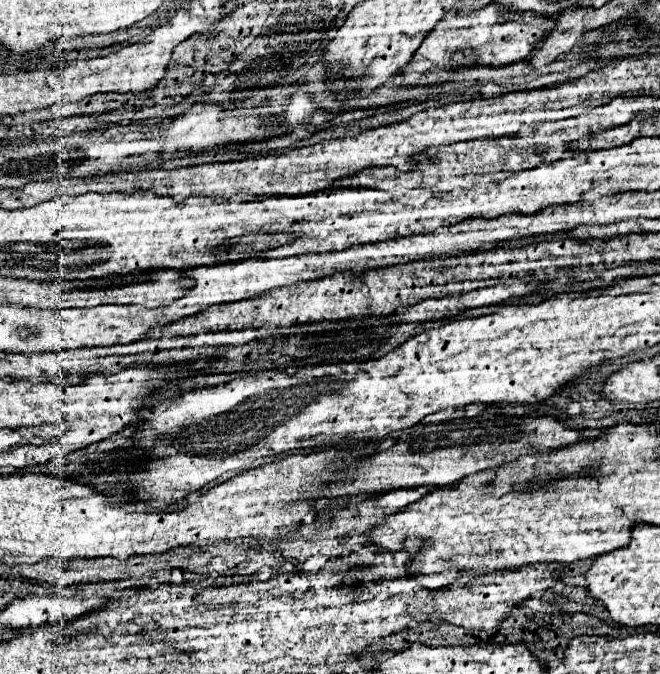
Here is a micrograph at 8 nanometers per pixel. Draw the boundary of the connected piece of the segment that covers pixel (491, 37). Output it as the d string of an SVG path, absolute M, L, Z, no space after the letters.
M499 4L481 10L449 12L437 28L423 40L413 60L401 70L401 86L439 86L439 78L427 78L427 72L451 72L463 66L507 66L525 60L531 50L555 28L555 18L539 18L531 12L507 12Z

